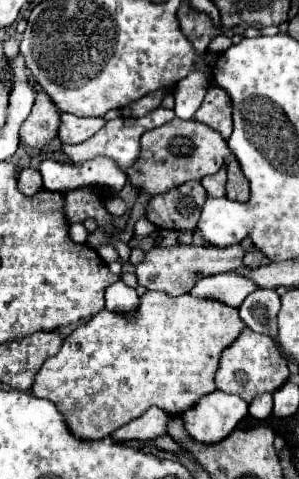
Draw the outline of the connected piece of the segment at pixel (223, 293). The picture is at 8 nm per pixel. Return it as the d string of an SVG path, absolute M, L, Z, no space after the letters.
M220 273L202 278L192 287L190 293L194 297L206 297L238 309L242 301L256 289L258 287L246 277L240 277L236 273Z

